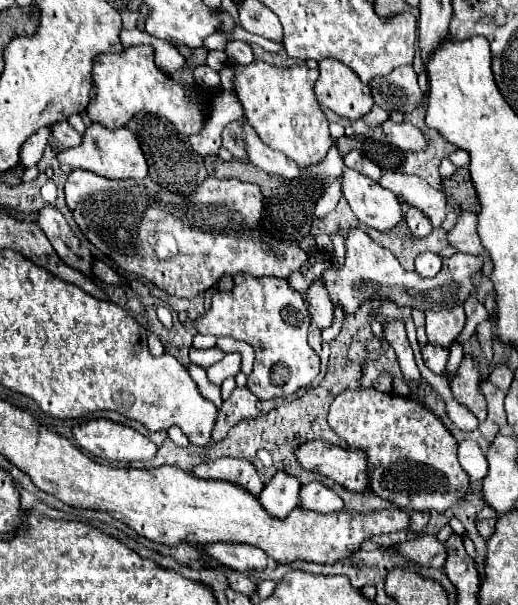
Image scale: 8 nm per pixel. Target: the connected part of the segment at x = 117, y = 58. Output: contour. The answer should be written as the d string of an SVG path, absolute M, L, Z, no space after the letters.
M131 46L123 54L99 54L93 60L91 76L93 86L97 86L95 96L87 104L91 122L99 122L109 130L119 130L137 114L153 114L171 122L183 136L197 134L203 128L205 114L193 102L191 90L173 82L155 66L151 46Z

